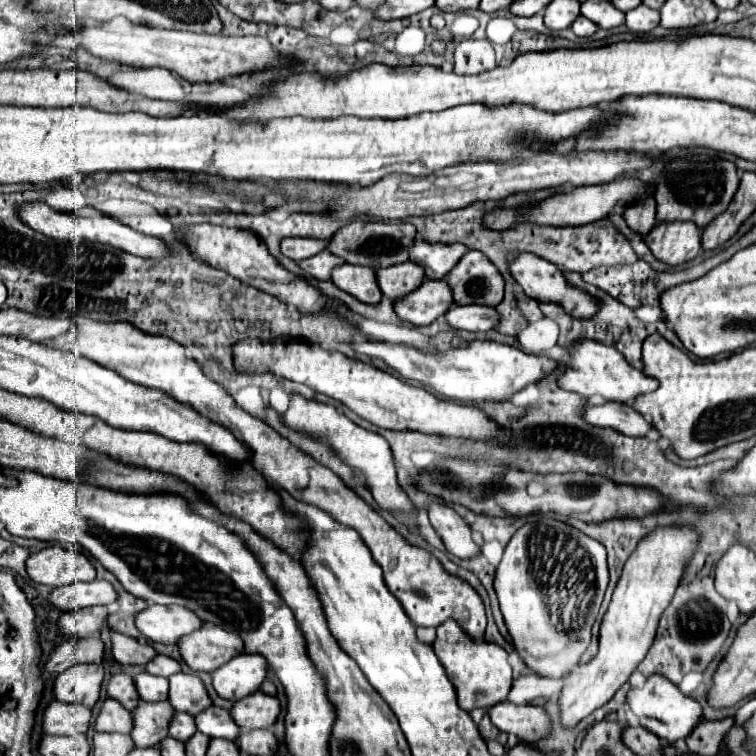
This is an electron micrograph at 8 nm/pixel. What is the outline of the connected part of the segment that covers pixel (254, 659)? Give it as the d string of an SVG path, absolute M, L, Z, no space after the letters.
M238 654L212 672L212 686L220 698L230 702L258 690L266 678L266 658L258 654Z

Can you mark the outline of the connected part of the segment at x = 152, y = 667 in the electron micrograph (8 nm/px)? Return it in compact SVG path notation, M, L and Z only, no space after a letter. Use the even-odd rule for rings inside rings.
M156 654L154 660L150 660L146 664L146 672L148 674L154 674L154 676L172 676L176 672L180 672L180 664L170 658L170 656L164 656L164 654Z

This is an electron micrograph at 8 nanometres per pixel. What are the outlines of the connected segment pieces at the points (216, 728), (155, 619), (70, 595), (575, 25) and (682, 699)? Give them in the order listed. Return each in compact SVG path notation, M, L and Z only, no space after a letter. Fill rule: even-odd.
M208 706L200 714L194 716L196 728L210 738L226 738L234 740L238 736L238 726L230 718L230 712L218 706Z
M148 606L136 614L136 628L152 642L176 644L180 636L194 632L202 622L182 606Z
M92 580L92 582L74 582L68 586L54 588L50 592L48 602L60 610L80 610L88 606L102 606L114 604L116 592L110 582L106 580Z
M578 16L578 18L570 24L570 30L572 30L576 36L592 36L592 34L598 30L598 26L596 26L592 20L588 20L588 18L584 18L584 16Z
M656 674L650 676L642 688L630 688L628 706L634 712L634 716L638 718L640 726L644 726L646 730L654 732L658 738L662 738L664 742L670 742L670 744L674 744L680 738L688 738L690 732L702 720L702 706L694 698L684 696L676 684L672 684L664 676L656 676Z

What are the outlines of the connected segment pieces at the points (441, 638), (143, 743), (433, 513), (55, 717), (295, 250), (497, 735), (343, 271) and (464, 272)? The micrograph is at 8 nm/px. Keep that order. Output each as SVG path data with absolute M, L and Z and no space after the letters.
M446 620L444 624L440 624L436 628L436 634L438 636L432 644L434 652L456 688L458 704L462 710L470 712L474 708L490 708L506 700L512 688L512 666L508 662L508 652L504 648L486 640L470 638L454 620Z
M144 702L132 710L132 740L138 748L156 746L168 734L168 720L172 716L170 702Z
M430 504L428 516L450 554L464 560L480 554L480 546L474 542L470 526L448 504Z
M52 700L42 714L42 732L52 736L84 734L90 722L90 708L82 704L64 704Z
M290 236L286 240L282 240L280 244L280 252L294 260L294 262L300 262L304 258L312 258L316 256L318 252L322 252L326 248L328 240L318 240L318 238L302 238L302 236Z
M484 714L484 718L480 720L478 730L480 730L480 734L482 734L482 738L484 738L484 740L498 740L498 742L502 742L502 744L504 744L506 734L504 734L504 732L500 732L500 730L496 730L496 726L490 722L490 718L488 718L486 714Z
M340 264L332 270L332 282L358 298L360 302L376 304L382 298L382 292L376 284L376 274L372 268L362 268L354 264Z
M476 250L462 256L462 260L446 276L446 282L452 290L454 306L480 304L494 308L504 296L504 278L494 264Z

